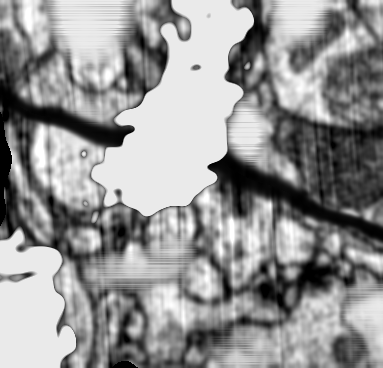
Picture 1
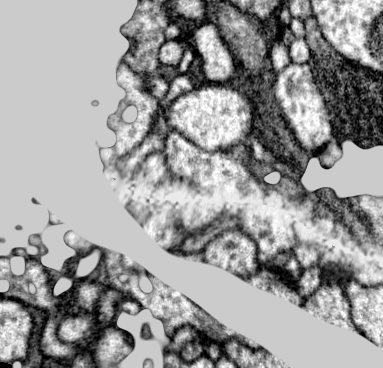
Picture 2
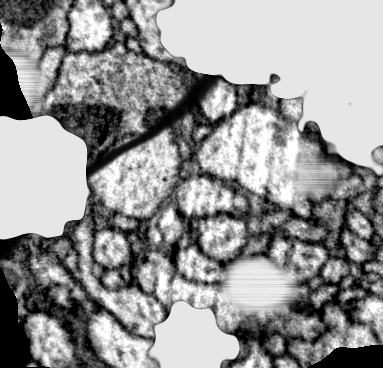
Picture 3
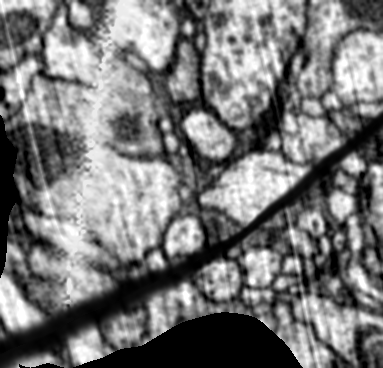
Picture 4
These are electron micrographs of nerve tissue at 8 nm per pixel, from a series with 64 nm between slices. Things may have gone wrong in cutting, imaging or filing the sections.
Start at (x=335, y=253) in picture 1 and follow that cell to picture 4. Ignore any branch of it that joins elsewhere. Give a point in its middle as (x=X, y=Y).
(x=309, y=219)

